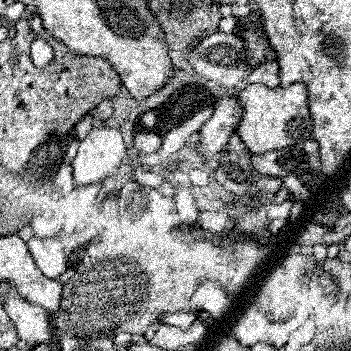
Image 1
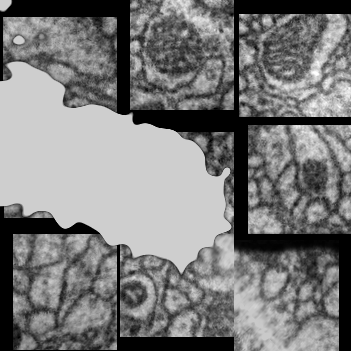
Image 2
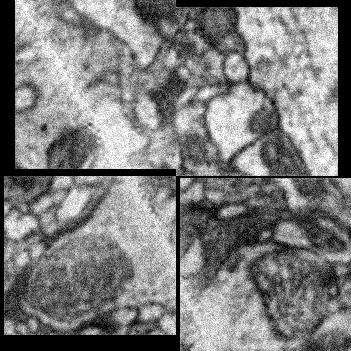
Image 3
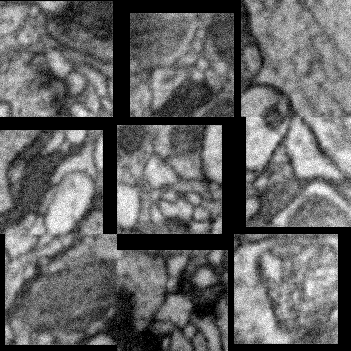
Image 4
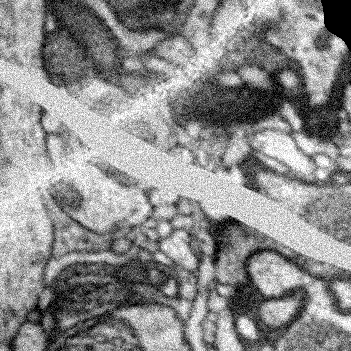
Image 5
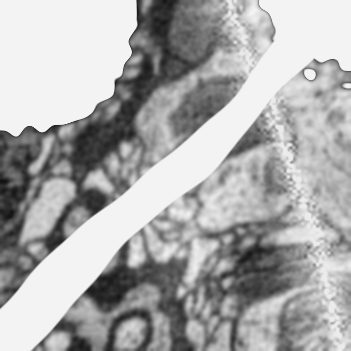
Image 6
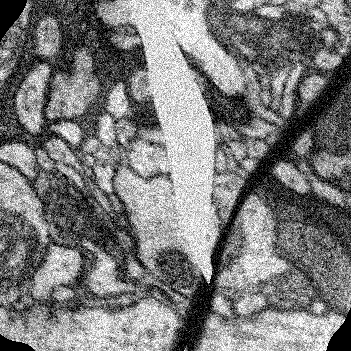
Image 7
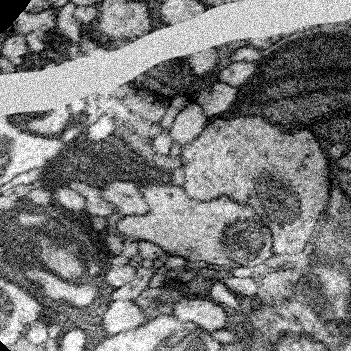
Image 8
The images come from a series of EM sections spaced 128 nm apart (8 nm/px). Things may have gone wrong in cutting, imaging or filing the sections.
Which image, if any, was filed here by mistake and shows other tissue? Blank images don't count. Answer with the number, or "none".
2

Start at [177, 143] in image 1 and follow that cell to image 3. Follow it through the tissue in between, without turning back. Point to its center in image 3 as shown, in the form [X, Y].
[206, 93]

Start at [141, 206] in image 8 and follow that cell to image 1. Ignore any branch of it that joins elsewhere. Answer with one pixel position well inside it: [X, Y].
[213, 139]

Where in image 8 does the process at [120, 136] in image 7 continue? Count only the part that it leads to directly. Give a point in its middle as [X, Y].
[98, 205]

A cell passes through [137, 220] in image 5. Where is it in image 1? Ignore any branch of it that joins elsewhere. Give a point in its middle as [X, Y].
[274, 118]

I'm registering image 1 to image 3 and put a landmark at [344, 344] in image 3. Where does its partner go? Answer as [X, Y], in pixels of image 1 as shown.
[342, 341]

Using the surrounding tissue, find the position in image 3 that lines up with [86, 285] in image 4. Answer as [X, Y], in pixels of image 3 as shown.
[79, 274]

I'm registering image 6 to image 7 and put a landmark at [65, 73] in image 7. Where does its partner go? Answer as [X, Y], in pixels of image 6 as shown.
[134, 343]

